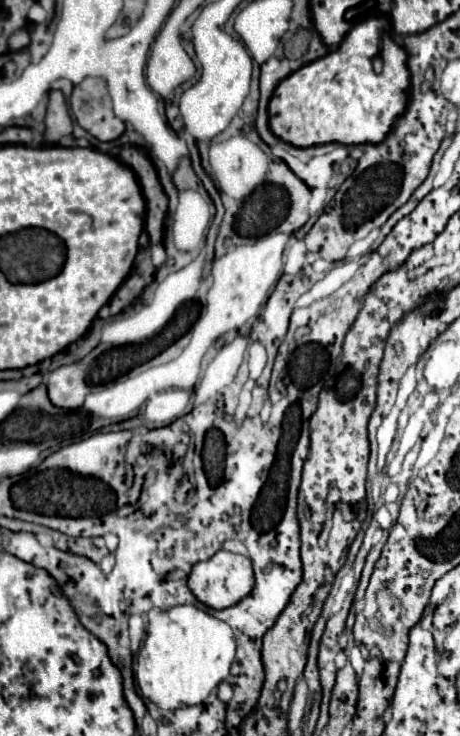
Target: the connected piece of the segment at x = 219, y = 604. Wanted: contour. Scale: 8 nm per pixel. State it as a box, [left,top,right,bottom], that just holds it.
[189,549,253,609]

